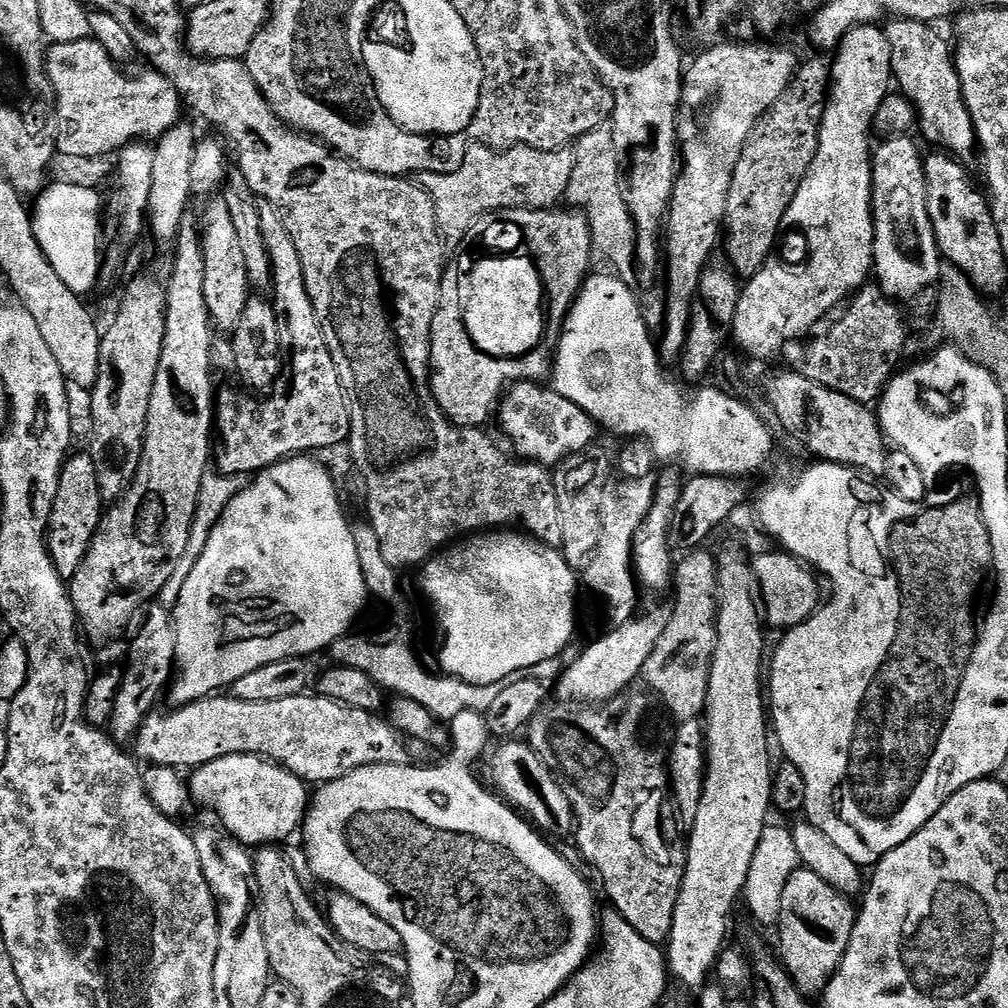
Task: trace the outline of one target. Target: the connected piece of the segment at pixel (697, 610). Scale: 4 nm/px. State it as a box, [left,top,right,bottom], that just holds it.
[642,550,718,722]

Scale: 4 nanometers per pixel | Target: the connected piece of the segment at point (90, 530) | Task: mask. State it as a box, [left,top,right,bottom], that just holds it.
[48,455,102,578]

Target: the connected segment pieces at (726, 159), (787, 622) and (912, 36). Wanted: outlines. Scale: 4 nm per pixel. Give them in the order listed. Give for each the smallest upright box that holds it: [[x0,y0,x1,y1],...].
[[658,44,798,361],[754,550,821,630],[883,19,977,158]]

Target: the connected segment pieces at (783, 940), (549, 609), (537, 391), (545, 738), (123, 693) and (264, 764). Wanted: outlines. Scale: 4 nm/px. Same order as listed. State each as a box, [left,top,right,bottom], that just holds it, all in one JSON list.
[[778,867,857,994],[419,530,577,684],[498,380,598,466],[526,690,684,945],[110,606,176,741],[190,754,310,846]]

